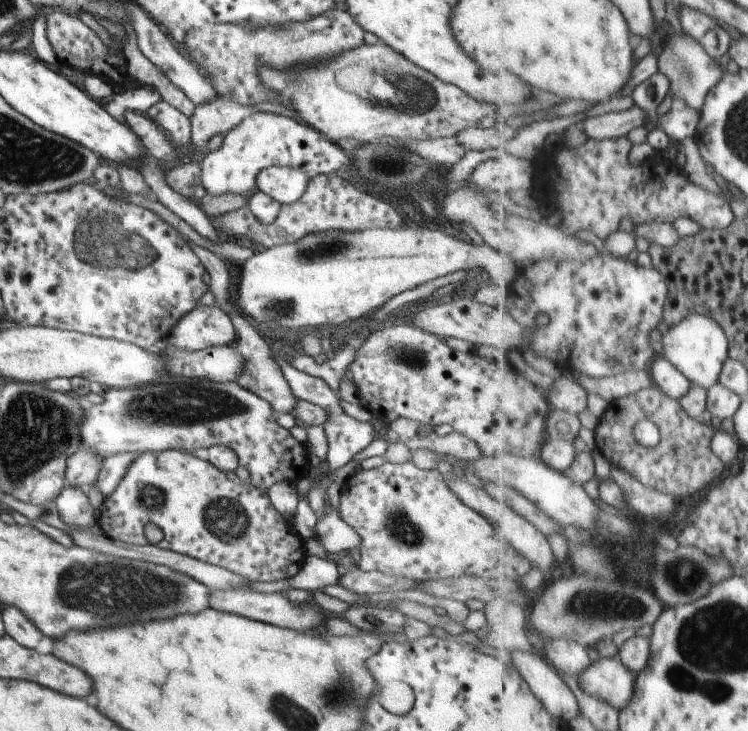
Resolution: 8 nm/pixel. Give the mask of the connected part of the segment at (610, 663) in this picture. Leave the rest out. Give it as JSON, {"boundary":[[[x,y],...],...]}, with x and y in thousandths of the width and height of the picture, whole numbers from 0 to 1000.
{"boundary":[[[801,899],[787,907],[787,911],[773,925],[775,941],[785,951],[795,956],[807,958],[816,966],[829,973],[842,962],[848,951],[848,922],[830,903],[820,903],[817,899]]]}

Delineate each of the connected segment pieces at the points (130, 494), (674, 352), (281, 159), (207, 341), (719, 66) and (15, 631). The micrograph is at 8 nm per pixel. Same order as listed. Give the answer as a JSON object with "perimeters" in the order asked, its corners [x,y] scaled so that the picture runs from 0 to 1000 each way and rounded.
{"perimeters":[[[[223,614],[183,622],[167,642],[156,665],[139,680],[132,694],[130,720],[142,735],[171,746],[197,746],[191,722],[205,717],[218,735],[209,744],[214,751],[298,776],[329,795],[368,796],[389,791],[406,772],[409,759],[402,736],[390,720],[384,720],[360,687],[358,676],[326,659],[314,659],[277,631],[267,629],[253,617]]],[[[921,430],[916,438],[910,436],[906,442],[892,446],[892,451],[885,454],[882,468],[885,469],[885,486],[897,498],[901,498],[924,524],[940,527],[945,534],[953,527],[961,525],[960,514],[964,512],[969,492],[977,487],[977,468],[972,465],[972,457],[967,454],[967,449],[948,432],[940,430]]],[[[336,152],[322,167],[309,178],[298,183],[295,198],[285,207],[278,207],[275,213],[267,219],[269,253],[277,260],[277,265],[295,265],[297,263],[311,263],[332,269],[336,260],[341,259],[341,242],[350,230],[361,227],[389,228],[401,233],[409,242],[422,238],[448,237],[456,230],[464,230],[471,224],[468,211],[456,204],[453,198],[441,193],[424,176],[413,172],[405,166],[394,166],[370,153]]],[[[270,416],[247,428],[219,469],[238,477],[265,480],[282,475],[294,475],[313,466],[316,451],[310,438],[289,419]]],[[[900,42],[894,51],[889,52],[886,66],[878,78],[878,90],[881,96],[889,100],[892,107],[896,107],[900,133],[913,137],[916,145],[932,149],[934,156],[939,155],[947,126],[957,119],[971,97],[969,83],[957,83],[945,71],[944,66],[940,66],[937,57],[932,57],[914,45],[912,45],[912,49],[905,49]]],[[[12,829],[4,834],[4,856],[7,856],[7,865],[28,884],[33,886],[44,886],[49,889],[52,881],[63,881],[63,876],[57,876],[55,865],[49,865],[49,859],[44,859],[44,851],[31,840],[25,837],[23,832]]]]}

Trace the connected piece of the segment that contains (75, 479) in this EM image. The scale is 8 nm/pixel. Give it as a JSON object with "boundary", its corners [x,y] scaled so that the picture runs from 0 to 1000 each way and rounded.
{"boundary":[[[114,614],[90,625],[86,640],[87,665],[114,670],[130,654],[135,629]]]}

